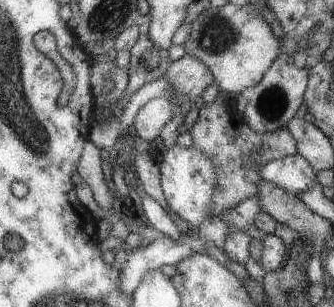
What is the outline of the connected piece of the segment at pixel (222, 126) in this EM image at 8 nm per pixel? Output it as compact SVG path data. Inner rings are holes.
M218 91L211 103L202 104L195 122L189 129L193 146L207 155L215 165L217 184L211 193L209 218L256 195L257 183L262 180L259 168L265 163L297 153L295 139L286 126L257 134L235 110L229 96L225 92Z

